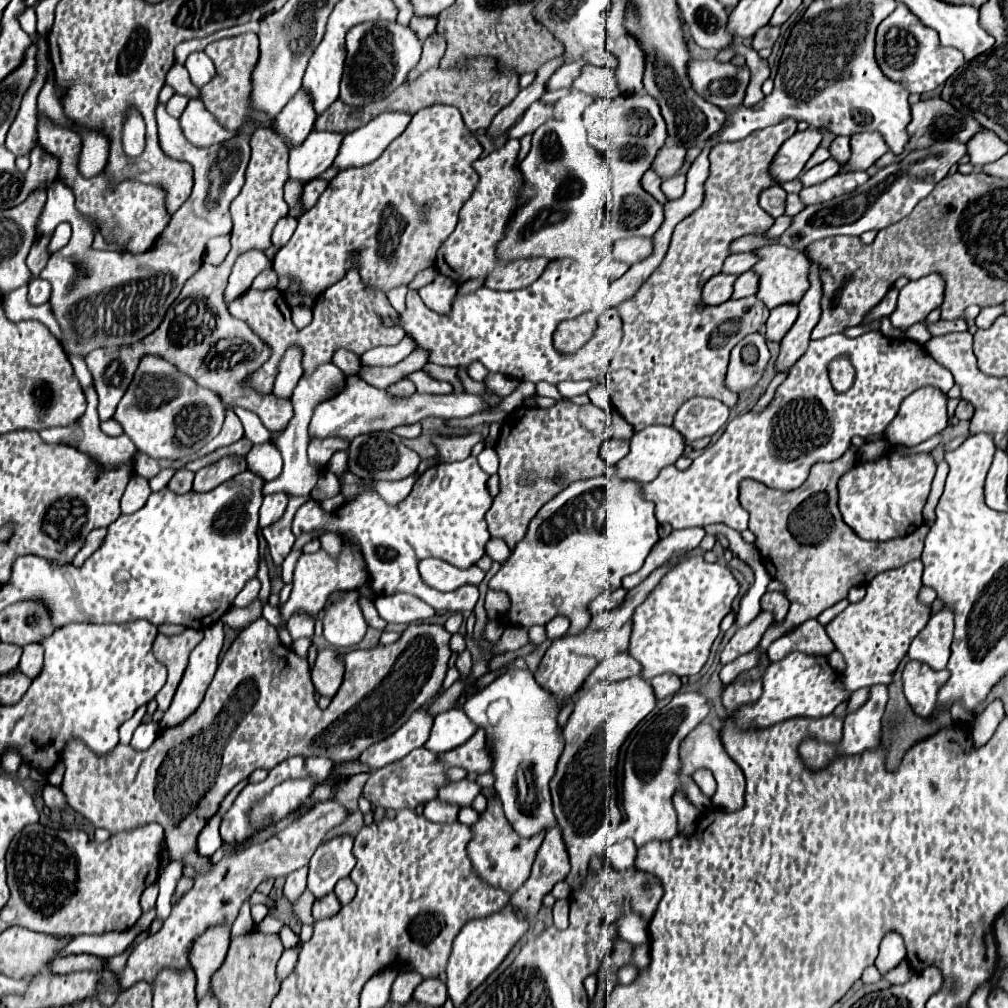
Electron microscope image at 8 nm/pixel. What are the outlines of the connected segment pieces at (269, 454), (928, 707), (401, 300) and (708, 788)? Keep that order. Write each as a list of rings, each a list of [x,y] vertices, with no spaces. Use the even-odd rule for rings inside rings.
[[[271,444],[253,446],[245,456],[245,462],[247,462],[247,470],[261,476],[265,481],[275,480],[283,468],[281,454]]]
[[[911,660],[903,670],[903,692],[917,716],[927,718],[937,702],[937,690],[949,678],[947,670],[933,670],[923,662]]]
[[[399,286],[399,288],[393,288],[387,292],[387,298],[391,302],[391,306],[395,310],[405,310],[405,294],[407,294],[407,286]]]
[[[697,770],[695,774],[693,774],[693,780],[695,780],[695,784],[701,788],[701,792],[707,796],[707,798],[711,798],[713,794],[715,794],[715,778],[713,778],[713,774],[709,772],[709,770]]]

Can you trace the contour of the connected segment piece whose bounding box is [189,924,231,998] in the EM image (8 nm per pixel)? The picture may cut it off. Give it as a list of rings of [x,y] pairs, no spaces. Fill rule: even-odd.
[[[219,924],[203,932],[195,942],[191,956],[191,968],[197,974],[196,997],[203,998],[209,992],[211,976],[223,964],[227,956],[227,948],[231,942],[231,926]]]

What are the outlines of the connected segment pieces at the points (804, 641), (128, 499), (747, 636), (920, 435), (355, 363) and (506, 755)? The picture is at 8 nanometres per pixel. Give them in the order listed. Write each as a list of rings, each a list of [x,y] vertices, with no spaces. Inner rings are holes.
[[[807,620],[797,630],[775,640],[767,648],[767,654],[769,654],[769,660],[777,662],[793,650],[799,650],[799,652],[809,655],[827,656],[835,650],[835,646],[833,646],[825,628],[817,620]]]
[[[133,476],[127,484],[127,490],[120,500],[120,509],[122,514],[133,514],[137,510],[141,510],[149,498],[151,490],[149,490],[149,482],[141,476]]]
[[[761,612],[751,624],[739,628],[735,632],[735,636],[723,648],[723,652],[721,652],[721,664],[729,664],[737,656],[747,654],[747,650],[753,650],[759,644],[759,640],[765,634],[765,630],[771,626],[773,620],[775,620],[775,616],[771,612]]]
[[[925,386],[903,400],[901,410],[885,430],[885,440],[889,444],[917,446],[939,434],[945,426],[947,396],[933,386]]]
[[[345,349],[335,352],[332,363],[339,367],[347,377],[357,375],[361,369],[360,357]]]
[[[509,668],[485,690],[467,698],[461,710],[469,716],[471,722],[487,730],[489,750],[493,756],[493,774],[497,778],[495,790],[503,804],[505,818],[509,820],[513,830],[521,838],[531,838],[557,826],[551,808],[549,782],[555,776],[563,746],[557,726],[559,702],[547,690],[537,686],[531,670]],[[527,770],[533,774],[533,784],[527,788],[527,794],[523,794],[519,780]]]

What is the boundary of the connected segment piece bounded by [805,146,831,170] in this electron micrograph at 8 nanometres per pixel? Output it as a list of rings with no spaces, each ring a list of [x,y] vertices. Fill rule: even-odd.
[[[819,146],[819,148],[815,150],[815,154],[813,154],[813,156],[807,160],[805,170],[813,168],[813,166],[817,166],[817,164],[821,164],[821,162],[825,162],[829,156],[831,156],[831,154],[829,154],[829,150],[827,150],[827,148],[823,148],[823,146]]]

